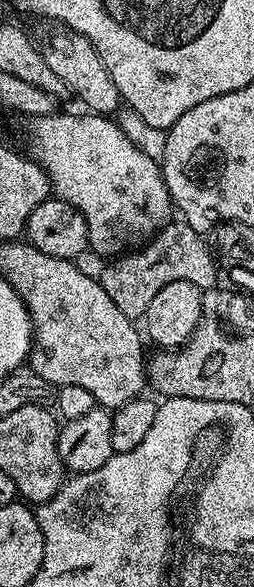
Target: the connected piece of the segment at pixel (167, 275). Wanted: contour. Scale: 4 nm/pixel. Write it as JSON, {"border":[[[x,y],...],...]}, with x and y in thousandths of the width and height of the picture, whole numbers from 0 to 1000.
{"border":[[[669,376],[551,424],[480,431],[417,446],[390,480],[406,492],[421,492],[421,506],[437,506],[437,513],[484,526],[496,540],[539,547],[567,538],[610,499],[626,499],[642,486],[673,486],[673,479],[752,479],[752,486],[795,492],[839,487],[854,479],[854,451],[843,443],[843,429],[803,399],[752,390],[724,376]]]}

